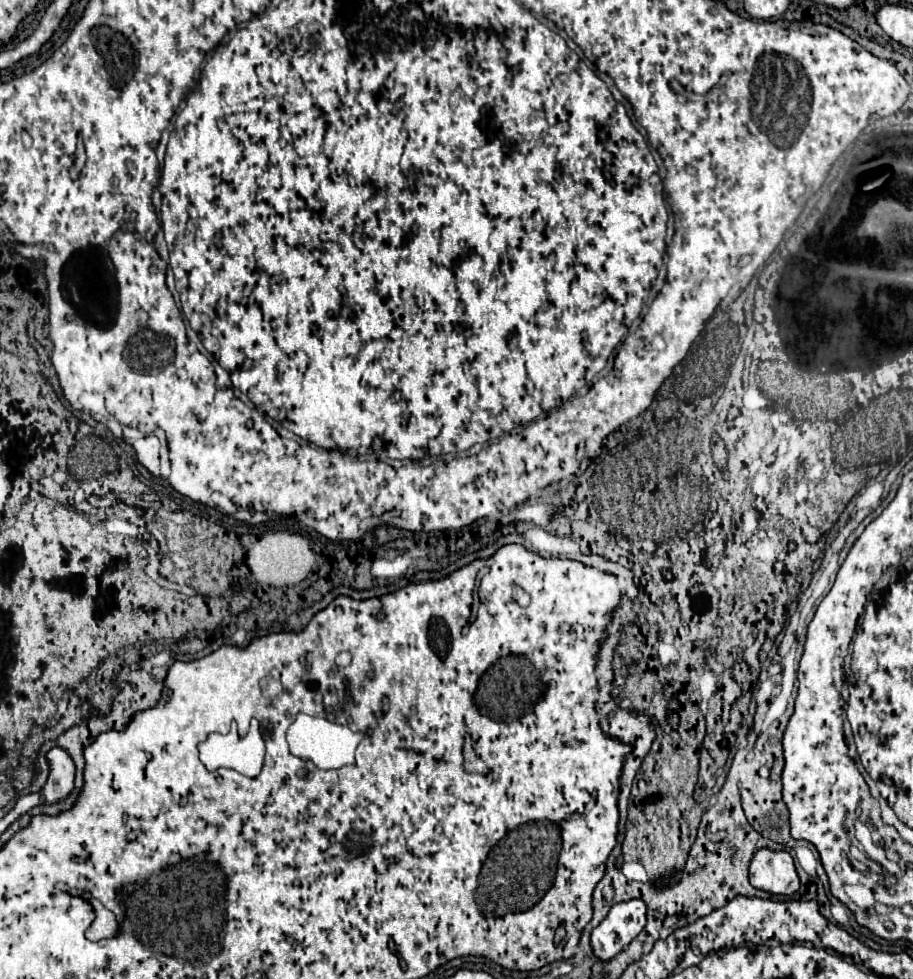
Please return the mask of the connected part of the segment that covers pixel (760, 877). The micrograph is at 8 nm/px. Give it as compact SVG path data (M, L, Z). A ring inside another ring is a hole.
M768 848L758 850L750 864L750 884L774 896L792 896L800 888L792 856Z

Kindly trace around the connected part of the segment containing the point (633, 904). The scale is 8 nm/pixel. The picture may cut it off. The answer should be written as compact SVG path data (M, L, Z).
M642 900L618 902L608 916L592 930L594 954L608 962L624 950L646 926L646 904Z

